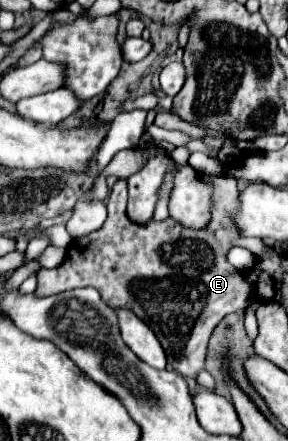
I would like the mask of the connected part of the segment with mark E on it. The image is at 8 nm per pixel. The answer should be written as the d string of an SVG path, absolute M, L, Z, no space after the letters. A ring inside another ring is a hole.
M202 175L202 179L214 189L210 209L212 217L202 229L188 229L172 217L164 221L150 219L144 225L130 221L126 217L128 183L126 179L118 179L108 197L108 219L104 225L86 237L72 239L62 265L38 271L36 295L56 295L94 287L110 307L142 309L136 313L158 337L166 351L168 365L182 377L196 379L196 375L204 371L212 329L224 315L244 311L252 301L252 287L244 281L242 273L226 261L226 253L232 247L230 241L238 239L230 221L238 199L236 179L226 175ZM136 279L148 283L148 315L144 311L146 285L140 287Z

